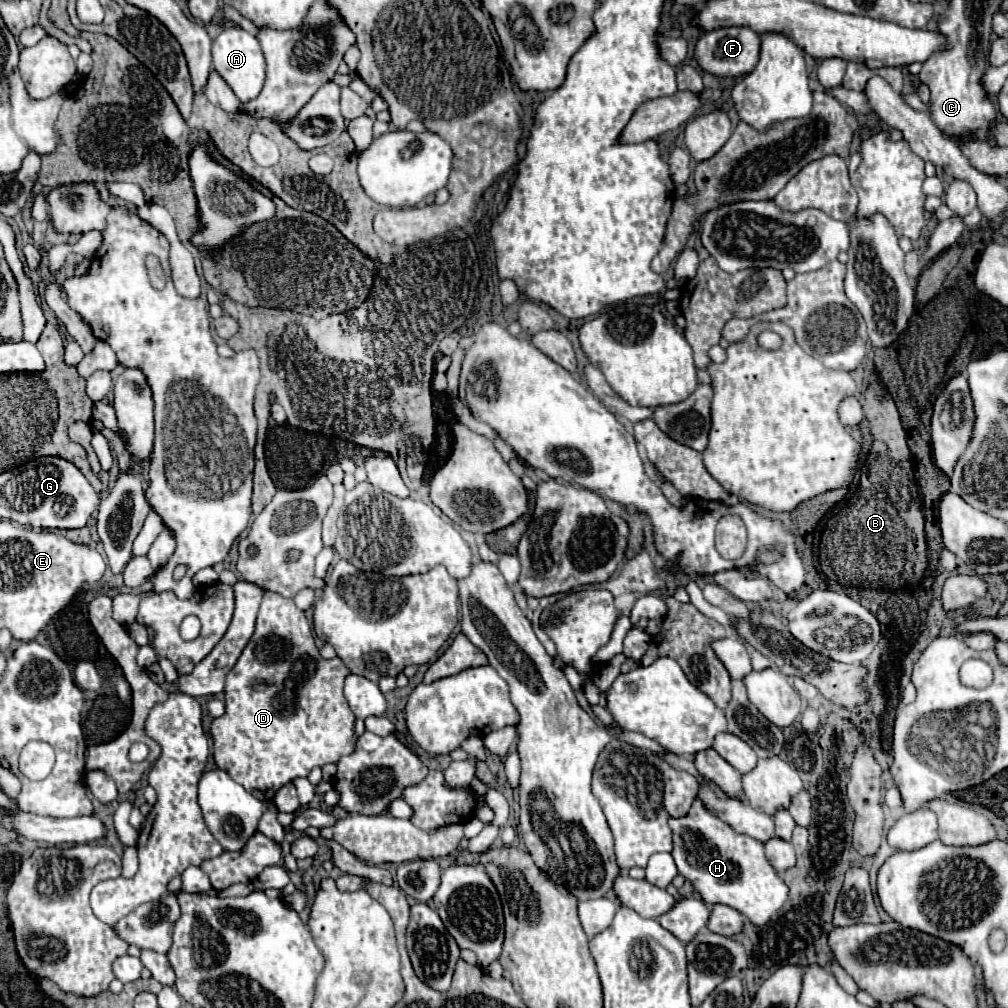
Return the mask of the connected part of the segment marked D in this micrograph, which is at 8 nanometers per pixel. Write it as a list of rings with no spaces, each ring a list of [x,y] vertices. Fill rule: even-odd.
[[[266,592],[258,612],[256,632],[226,678],[226,714],[216,718],[210,728],[216,766],[260,800],[272,800],[274,794],[294,778],[306,778],[312,768],[338,762],[340,756],[350,754],[356,744],[356,718],[342,694],[348,672],[340,658],[324,660],[320,656],[306,614],[294,600]]]

